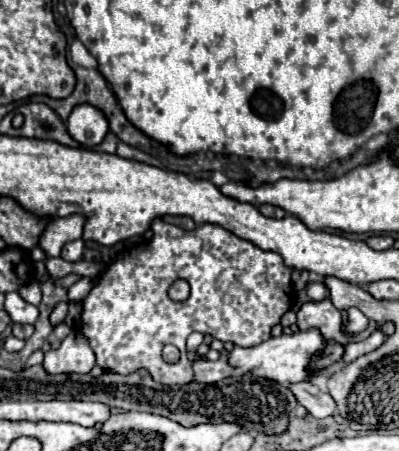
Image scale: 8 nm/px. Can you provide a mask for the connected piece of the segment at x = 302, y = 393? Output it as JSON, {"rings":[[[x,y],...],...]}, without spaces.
{"rings":[[[300,382],[300,384],[292,384],[292,394],[296,396],[296,400],[316,418],[326,418],[332,416],[336,410],[336,402],[332,400],[332,396],[324,390],[320,390],[316,384],[312,382]]]}

